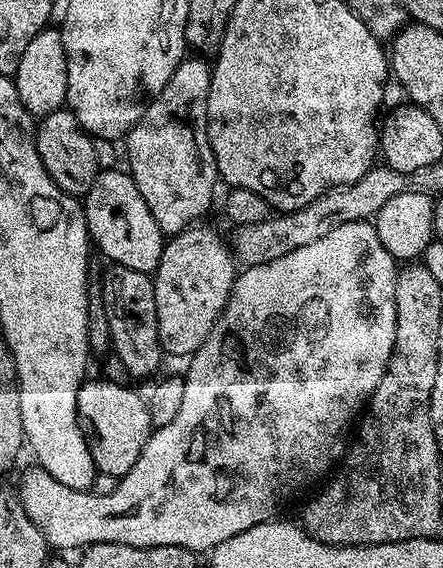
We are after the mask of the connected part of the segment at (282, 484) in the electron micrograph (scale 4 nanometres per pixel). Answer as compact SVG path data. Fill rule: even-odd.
M369 220L339 224L339 228L331 228L331 232L319 236L319 240L314 240L303 248L295 248L295 252L287 252L287 256L279 256L269 264L244 267L233 282L233 291L229 294L227 304L217 317L207 340L188 359L189 371L184 371L183 374L183 405L179 407L175 420L171 420L171 424L154 429L139 460L135 460L135 468L131 468L131 472L121 477L115 490L107 496L97 495L93 489L67 488L67 484L59 484L59 480L55 480L55 476L48 474L42 466L30 465L30 470L21 478L19 493L27 516L31 516L31 524L35 524L39 532L43 532L45 541L57 552L77 549L80 551L84 547L104 542L131 544L139 548L178 546L194 552L211 552L216 546L223 544L223 540L231 540L231 536L239 536L239 532L247 532L247 528L255 528L255 524L270 521L276 515L273 513L276 512L277 505L284 498L291 497L296 490L303 489L308 482L313 482L316 478L324 479L344 459L347 449L345 437L352 426L354 429L362 411L368 407L369 400L373 397L375 388L379 388L379 380L383 380L393 355L397 327L395 288L398 273L397 259L391 256L391 252L387 252L387 248L383 248L376 225Z

